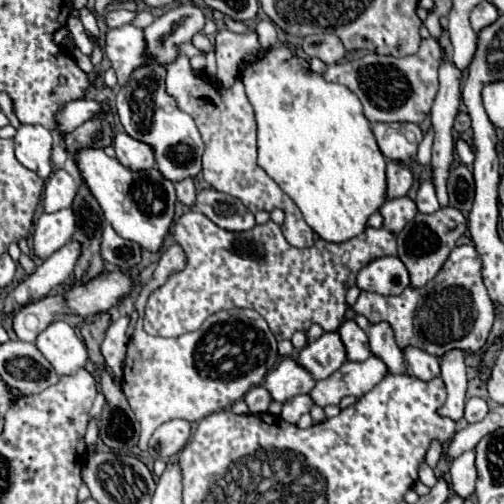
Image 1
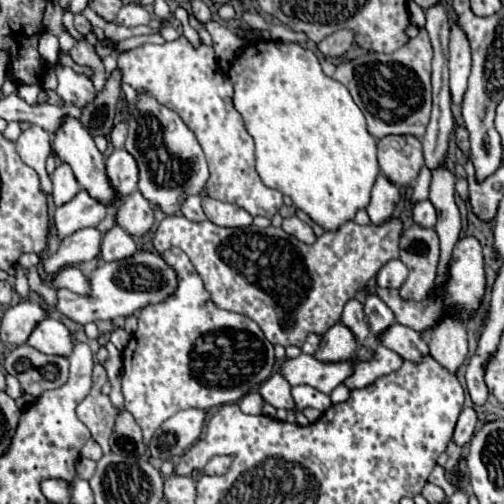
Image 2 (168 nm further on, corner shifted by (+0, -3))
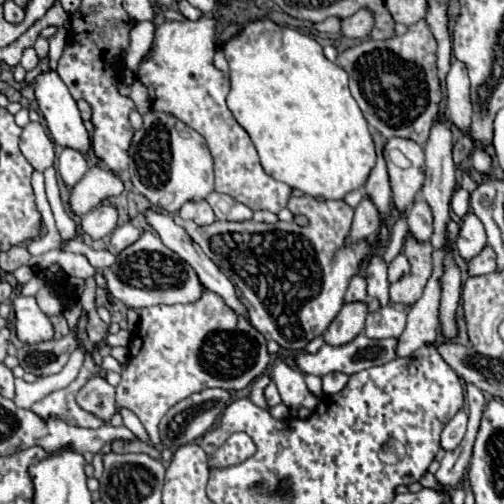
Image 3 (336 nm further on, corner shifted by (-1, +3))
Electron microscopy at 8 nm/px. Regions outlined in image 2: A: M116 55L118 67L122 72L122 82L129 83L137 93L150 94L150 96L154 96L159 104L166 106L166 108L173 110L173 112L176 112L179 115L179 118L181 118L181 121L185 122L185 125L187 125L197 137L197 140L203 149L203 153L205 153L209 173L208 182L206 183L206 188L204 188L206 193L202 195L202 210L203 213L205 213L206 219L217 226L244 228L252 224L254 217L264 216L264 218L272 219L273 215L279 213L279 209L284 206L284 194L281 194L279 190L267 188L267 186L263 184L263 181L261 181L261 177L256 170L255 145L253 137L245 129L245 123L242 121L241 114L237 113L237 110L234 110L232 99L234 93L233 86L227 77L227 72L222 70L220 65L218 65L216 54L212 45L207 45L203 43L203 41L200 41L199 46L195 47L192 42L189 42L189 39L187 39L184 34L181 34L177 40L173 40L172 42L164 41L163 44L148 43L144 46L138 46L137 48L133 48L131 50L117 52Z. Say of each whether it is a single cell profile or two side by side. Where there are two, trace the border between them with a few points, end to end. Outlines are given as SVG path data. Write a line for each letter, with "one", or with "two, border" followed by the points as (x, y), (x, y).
A: two, border (205, 194), (228, 203), (235, 203), (253, 217)

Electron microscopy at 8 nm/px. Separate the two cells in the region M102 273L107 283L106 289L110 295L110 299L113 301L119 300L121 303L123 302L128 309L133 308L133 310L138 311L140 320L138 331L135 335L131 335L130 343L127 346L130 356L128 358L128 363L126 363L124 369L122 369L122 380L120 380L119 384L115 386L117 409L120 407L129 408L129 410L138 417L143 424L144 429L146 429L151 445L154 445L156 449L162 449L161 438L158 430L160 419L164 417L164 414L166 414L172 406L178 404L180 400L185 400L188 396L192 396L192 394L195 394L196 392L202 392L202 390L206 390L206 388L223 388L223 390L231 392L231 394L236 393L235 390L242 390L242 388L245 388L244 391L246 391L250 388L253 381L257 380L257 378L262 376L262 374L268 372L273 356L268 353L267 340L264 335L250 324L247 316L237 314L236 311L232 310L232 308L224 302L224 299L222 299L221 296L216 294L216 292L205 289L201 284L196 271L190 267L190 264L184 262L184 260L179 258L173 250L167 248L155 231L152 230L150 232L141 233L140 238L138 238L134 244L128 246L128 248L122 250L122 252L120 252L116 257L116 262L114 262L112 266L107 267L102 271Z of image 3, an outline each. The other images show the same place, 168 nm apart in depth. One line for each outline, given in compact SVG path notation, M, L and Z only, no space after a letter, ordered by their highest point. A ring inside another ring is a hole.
M153 230L141 233L140 238L122 250L116 257L116 262L102 273L110 299L119 300L128 309L133 308L136 311L154 305L194 303L205 291L196 271L167 248Z
M205 289L202 297L194 303L154 305L139 309L138 313L140 326L135 335L131 335L127 346L130 356L122 369L122 380L115 386L115 399L117 409L129 408L138 417L156 449L162 449L158 430L160 419L180 400L206 388L223 388L231 394L242 388L246 391L253 381L268 372L272 363L273 356L268 353L264 335L250 324L247 316L237 314L211 290Z

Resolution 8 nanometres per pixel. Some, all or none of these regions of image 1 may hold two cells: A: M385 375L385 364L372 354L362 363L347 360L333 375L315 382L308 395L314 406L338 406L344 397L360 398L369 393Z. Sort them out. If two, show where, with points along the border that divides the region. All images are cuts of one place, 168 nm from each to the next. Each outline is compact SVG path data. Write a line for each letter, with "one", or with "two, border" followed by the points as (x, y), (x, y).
A: one

